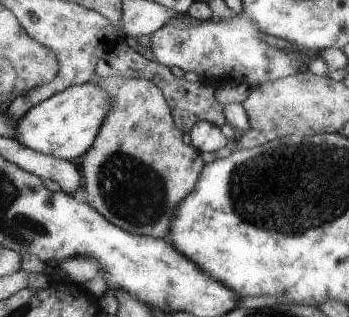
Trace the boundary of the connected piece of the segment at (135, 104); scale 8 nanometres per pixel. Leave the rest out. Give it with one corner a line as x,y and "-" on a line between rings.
94,74
90,80
112,95
112,109
93,145
81,156
83,199
119,229
162,238
171,228
180,201
196,183
203,161
193,147
181,141
167,99
151,80
133,76
99,78

